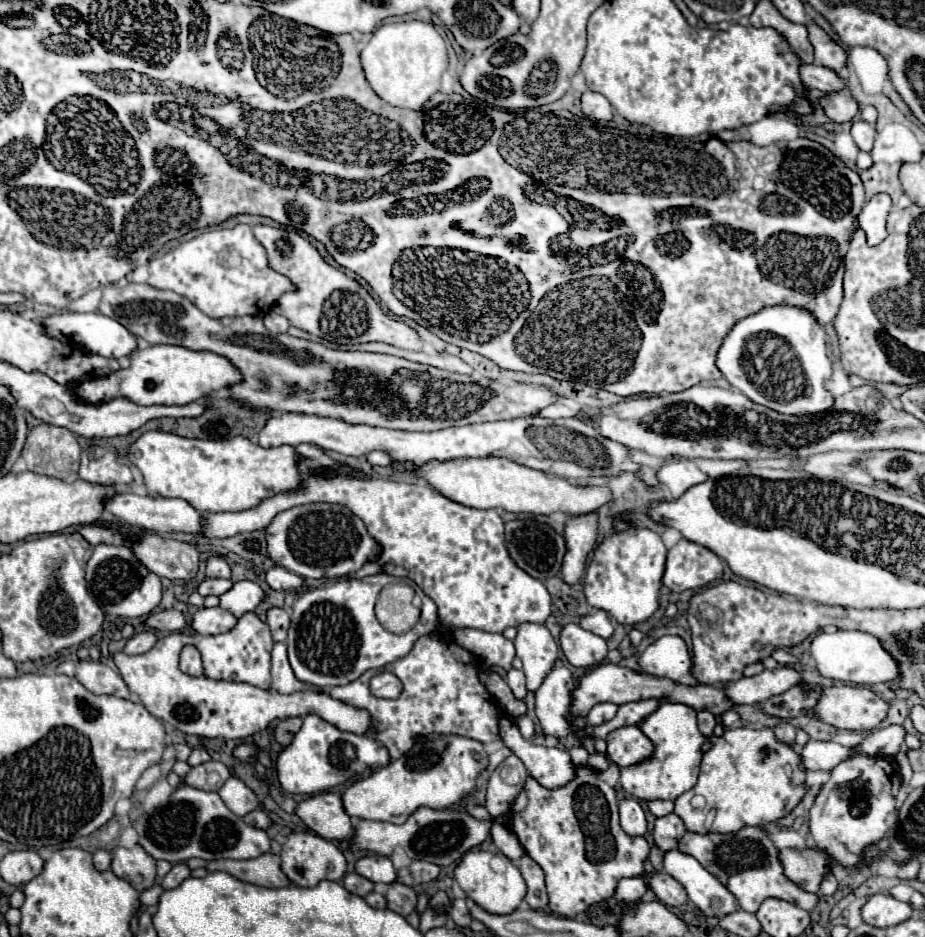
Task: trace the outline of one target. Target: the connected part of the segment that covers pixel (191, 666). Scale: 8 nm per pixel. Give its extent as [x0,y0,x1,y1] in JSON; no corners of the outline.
[180,646,204,676]

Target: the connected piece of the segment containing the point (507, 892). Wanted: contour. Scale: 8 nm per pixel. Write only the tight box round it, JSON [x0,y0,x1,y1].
[454,848,526,914]

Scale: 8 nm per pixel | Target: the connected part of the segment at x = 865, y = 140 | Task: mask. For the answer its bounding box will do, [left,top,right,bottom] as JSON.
[852,120,876,152]

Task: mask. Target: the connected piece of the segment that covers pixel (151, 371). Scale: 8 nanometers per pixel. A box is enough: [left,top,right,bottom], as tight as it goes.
[76,346,242,404]

